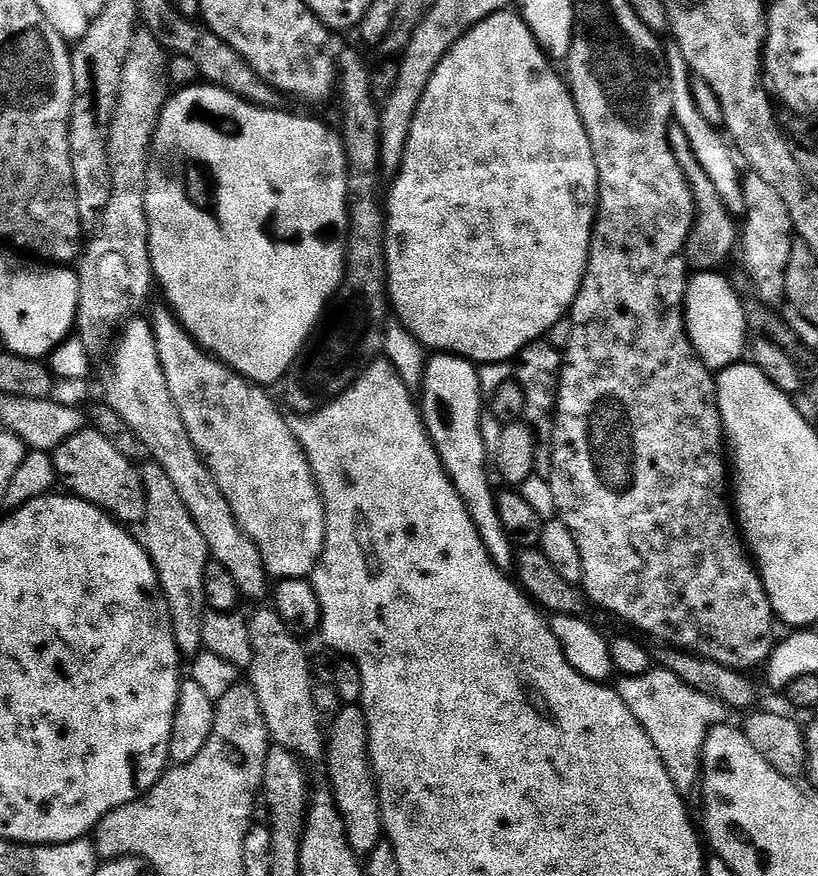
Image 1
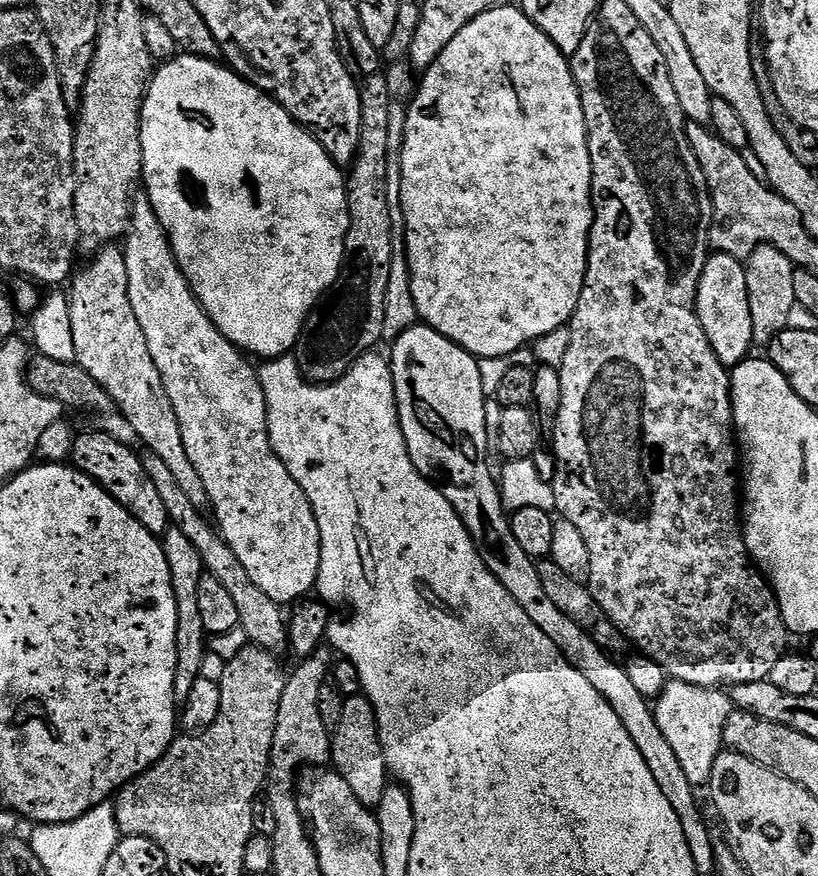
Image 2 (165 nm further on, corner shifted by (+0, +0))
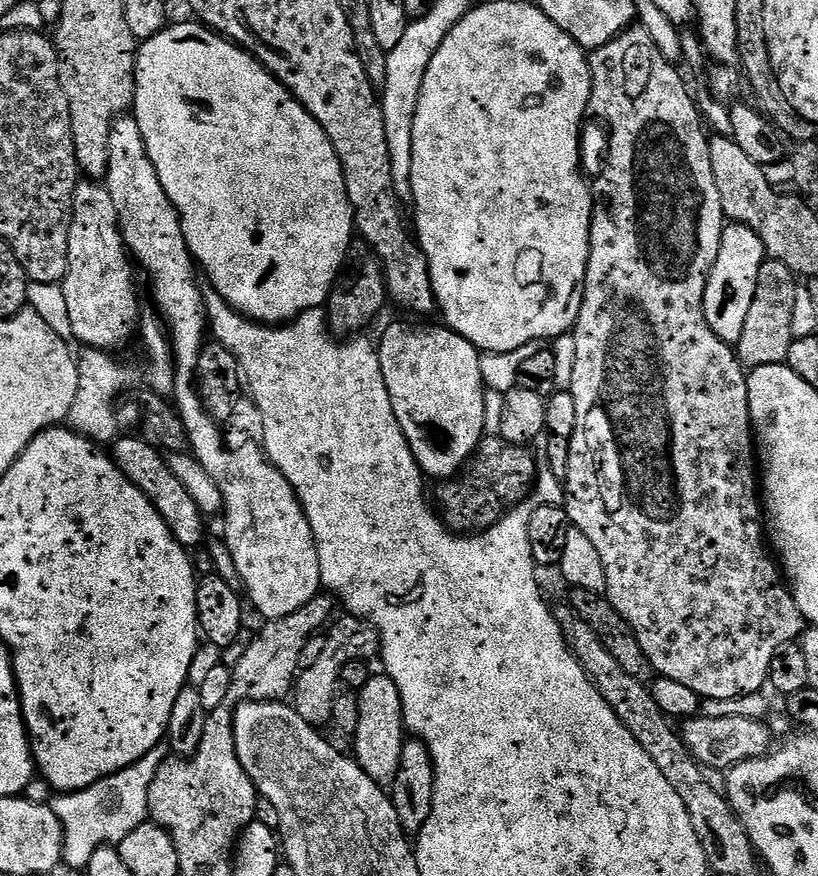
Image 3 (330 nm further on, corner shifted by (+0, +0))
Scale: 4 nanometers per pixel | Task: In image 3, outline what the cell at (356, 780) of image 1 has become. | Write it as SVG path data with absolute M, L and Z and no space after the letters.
M374 674L366 682L366 686L358 689L358 726L355 736L351 737L351 751L358 766L374 782L382 786L390 786L398 774L398 762L402 762L402 746L406 739L404 715L402 714L402 698L398 694L398 686L386 674Z

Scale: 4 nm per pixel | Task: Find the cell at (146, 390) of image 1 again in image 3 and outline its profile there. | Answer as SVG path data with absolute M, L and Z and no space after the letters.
M87 178L81 179L74 190L74 202L72 203L72 221L70 222L70 242L68 243L68 269L62 281L64 290L67 313L70 316L70 326L73 327L73 337L78 341L81 340L81 345L84 348L98 348L101 350L116 350L112 348L120 348L127 342L138 328L138 304L136 302L136 284L132 281L132 268L134 269L133 261L128 255L128 249L124 247L124 239L120 233L120 223L118 222L118 210L114 210L114 198L110 198L107 187L103 183L93 182Z

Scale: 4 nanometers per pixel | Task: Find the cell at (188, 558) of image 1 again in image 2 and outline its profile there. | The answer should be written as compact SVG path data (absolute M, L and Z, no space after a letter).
M169 527L162 537L166 562L170 562L170 582L174 586L174 598L178 602L178 638L176 639L176 673L174 674L174 698L183 706L194 690L194 682L200 680L206 645L210 635L203 628L201 611L198 608L198 586L205 571L198 550L177 528Z

